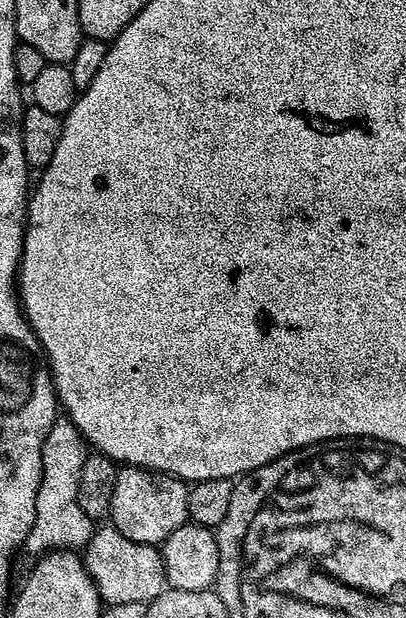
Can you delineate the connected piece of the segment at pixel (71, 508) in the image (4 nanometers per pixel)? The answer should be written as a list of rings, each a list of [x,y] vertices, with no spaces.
[[[59,419],[48,431],[42,448],[42,482],[38,488],[38,518],[26,536],[25,552],[41,555],[47,551],[78,551],[90,541],[96,525],[84,515],[78,502],[80,467],[88,456],[86,438],[68,419]]]

